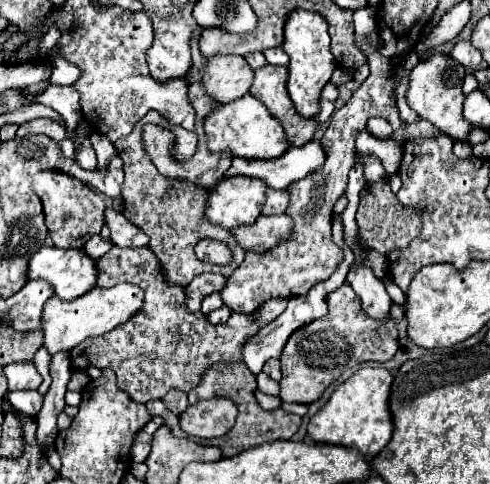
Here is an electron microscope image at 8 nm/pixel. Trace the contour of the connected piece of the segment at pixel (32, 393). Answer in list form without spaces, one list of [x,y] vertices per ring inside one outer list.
[[[36,390],[9,391],[8,398],[16,410],[22,410],[24,414],[30,414],[32,418],[38,416],[42,408],[42,394]]]

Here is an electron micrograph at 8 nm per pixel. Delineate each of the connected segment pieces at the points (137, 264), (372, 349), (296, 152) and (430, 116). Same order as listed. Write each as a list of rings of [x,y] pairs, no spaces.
[[[112,246],[110,252],[106,252],[102,258],[96,260],[96,268],[98,268],[98,278],[96,278],[98,288],[110,286],[110,284],[116,284],[116,282],[136,284],[136,286],[140,286],[144,290],[144,306],[128,322],[116,326],[104,338],[94,340],[94,342],[86,342],[86,344],[80,344],[78,348],[74,348],[70,352],[72,368],[74,370],[88,370],[90,366],[96,366],[96,368],[114,370],[114,374],[118,378],[118,388],[124,390],[134,402],[142,402],[142,404],[146,400],[162,398],[170,388],[190,392],[200,382],[202,370],[206,366],[210,366],[210,364],[216,364],[216,362],[240,362],[242,356],[238,354],[238,350],[242,348],[242,342],[246,342],[246,338],[250,338],[250,334],[254,334],[254,330],[258,330],[258,326],[264,326],[266,322],[272,322],[286,308],[286,300],[278,298],[274,302],[266,302],[266,306],[262,306],[262,310],[256,312],[258,322],[254,322],[252,316],[244,316],[244,314],[234,312],[226,324],[212,326],[212,324],[206,322],[206,316],[202,312],[190,314],[186,310],[184,288],[170,284],[166,280],[166,276],[162,274],[160,260],[146,246],[144,248],[118,248],[118,246]]]
[[[342,284],[338,290],[328,294],[328,314],[300,326],[298,330],[294,330],[284,346],[284,352],[280,356],[280,364],[282,364],[282,380],[280,384],[280,394],[278,398],[282,402],[300,402],[300,404],[310,404],[314,400],[318,400],[322,396],[322,392],[336,382],[346,370],[362,364],[362,362],[386,362],[390,360],[398,350],[398,338],[396,338],[396,322],[392,318],[388,318],[386,322],[378,322],[372,318],[366,318],[366,314],[362,314],[360,308],[360,298],[354,294],[354,290],[346,284]]]
[[[310,140],[304,146],[290,146],[286,154],[272,160],[250,160],[250,158],[232,158],[232,166],[226,170],[226,176],[250,176],[264,180],[270,188],[288,188],[292,182],[306,178],[320,166],[324,166],[326,156],[320,140]]]
[[[432,54],[420,60],[408,74],[408,90],[406,90],[408,106],[416,110],[422,120],[432,122],[454,140],[466,140],[468,132],[472,130],[472,126],[466,126],[466,120],[462,118],[462,102],[464,102],[462,80],[464,80],[464,66],[454,62],[450,54]]]

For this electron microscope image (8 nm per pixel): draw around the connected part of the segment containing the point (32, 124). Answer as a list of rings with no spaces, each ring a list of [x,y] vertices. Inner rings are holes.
[[[40,118],[40,120],[30,120],[18,128],[18,136],[28,136],[28,134],[46,134],[54,142],[62,142],[62,138],[66,136],[66,130],[54,120]]]

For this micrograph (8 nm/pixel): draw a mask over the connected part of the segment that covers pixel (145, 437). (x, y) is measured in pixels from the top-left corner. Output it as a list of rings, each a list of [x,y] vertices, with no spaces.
[[[152,418],[146,426],[142,426],[136,436],[134,436],[134,442],[132,442],[132,448],[130,448],[130,458],[132,462],[144,462],[146,456],[150,454],[150,446],[152,446],[152,434],[156,428],[162,426],[162,418]]]

